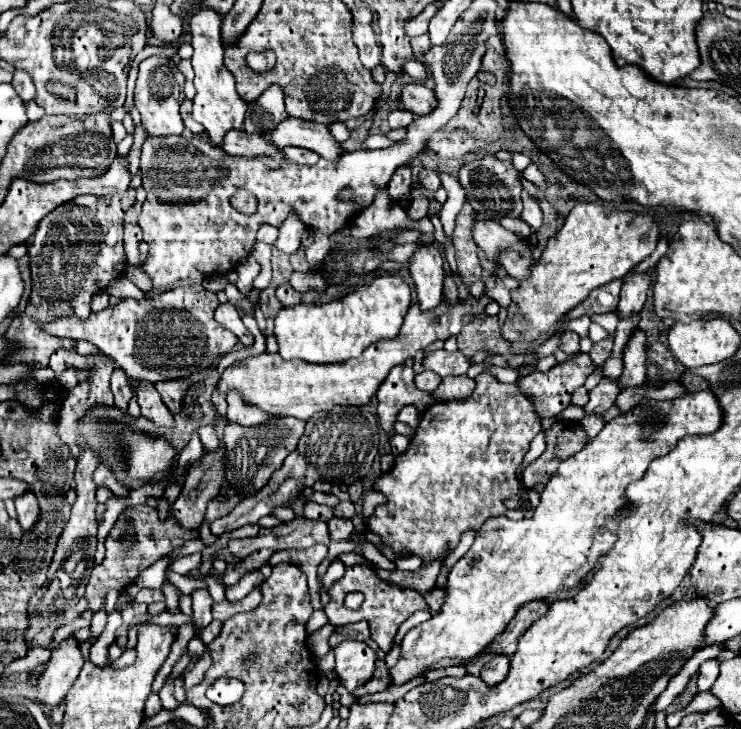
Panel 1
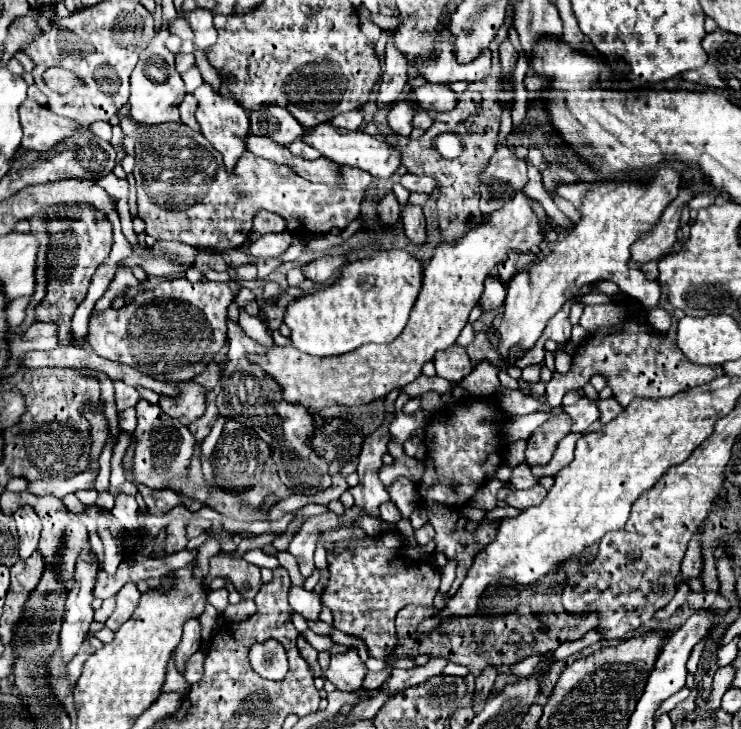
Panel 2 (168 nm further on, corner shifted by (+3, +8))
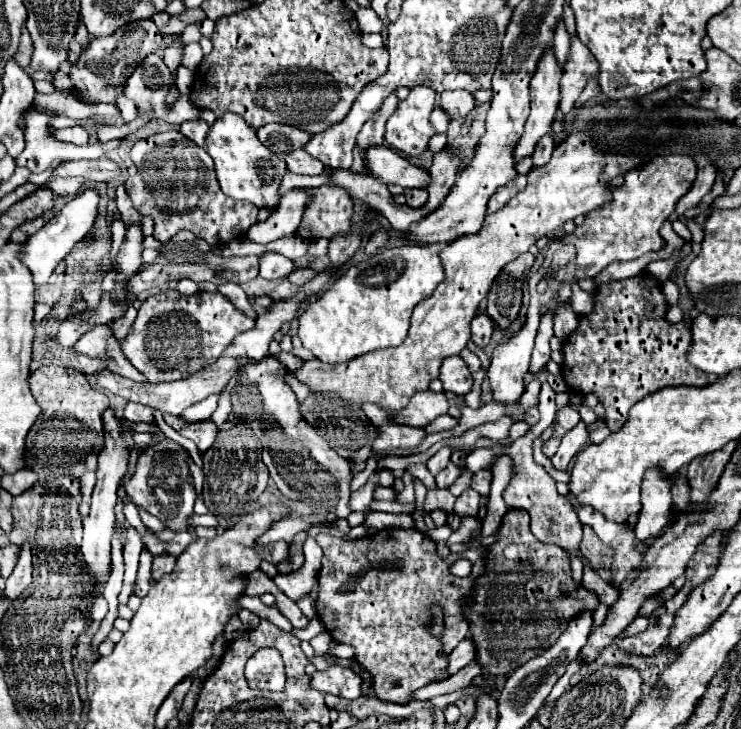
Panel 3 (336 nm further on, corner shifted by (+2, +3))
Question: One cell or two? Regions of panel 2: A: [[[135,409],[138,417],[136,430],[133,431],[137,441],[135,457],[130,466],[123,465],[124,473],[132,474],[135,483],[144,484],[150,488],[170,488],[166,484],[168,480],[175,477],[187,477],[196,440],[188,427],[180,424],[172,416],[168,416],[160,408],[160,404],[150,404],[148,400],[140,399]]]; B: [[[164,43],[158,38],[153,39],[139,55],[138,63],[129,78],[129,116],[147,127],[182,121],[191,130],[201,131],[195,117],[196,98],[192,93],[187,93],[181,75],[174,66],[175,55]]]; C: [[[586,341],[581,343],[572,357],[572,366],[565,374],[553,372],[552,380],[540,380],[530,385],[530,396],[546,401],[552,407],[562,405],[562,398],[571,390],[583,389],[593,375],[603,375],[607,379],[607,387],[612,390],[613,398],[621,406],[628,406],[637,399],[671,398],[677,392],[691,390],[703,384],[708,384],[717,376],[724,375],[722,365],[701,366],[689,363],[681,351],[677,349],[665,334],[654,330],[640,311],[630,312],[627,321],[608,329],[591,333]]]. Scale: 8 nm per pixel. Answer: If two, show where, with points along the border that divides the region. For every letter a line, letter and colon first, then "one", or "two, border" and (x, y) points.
A: one
B: two, border (187, 93), (178, 104), (178, 115), (181, 120)
C: one

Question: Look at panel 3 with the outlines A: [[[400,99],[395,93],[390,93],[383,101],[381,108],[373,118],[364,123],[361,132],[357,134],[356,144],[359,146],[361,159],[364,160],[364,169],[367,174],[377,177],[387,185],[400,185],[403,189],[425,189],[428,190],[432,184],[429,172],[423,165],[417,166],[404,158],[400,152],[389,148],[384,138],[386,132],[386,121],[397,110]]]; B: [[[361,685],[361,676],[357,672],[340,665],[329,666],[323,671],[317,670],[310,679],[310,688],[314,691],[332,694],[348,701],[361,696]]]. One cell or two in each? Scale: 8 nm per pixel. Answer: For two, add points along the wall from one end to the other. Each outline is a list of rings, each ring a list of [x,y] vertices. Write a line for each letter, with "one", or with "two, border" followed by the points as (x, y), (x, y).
A: two, border (385, 144), (371, 146), (364, 153), (364, 159)
B: one

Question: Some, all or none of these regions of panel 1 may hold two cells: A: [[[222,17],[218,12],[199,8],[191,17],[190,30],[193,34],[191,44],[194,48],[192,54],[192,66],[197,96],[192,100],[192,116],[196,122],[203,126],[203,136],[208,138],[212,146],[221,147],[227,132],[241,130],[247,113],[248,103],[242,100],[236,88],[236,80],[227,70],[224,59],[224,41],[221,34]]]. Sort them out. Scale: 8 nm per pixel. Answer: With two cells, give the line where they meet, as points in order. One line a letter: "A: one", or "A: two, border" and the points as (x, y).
A: one

